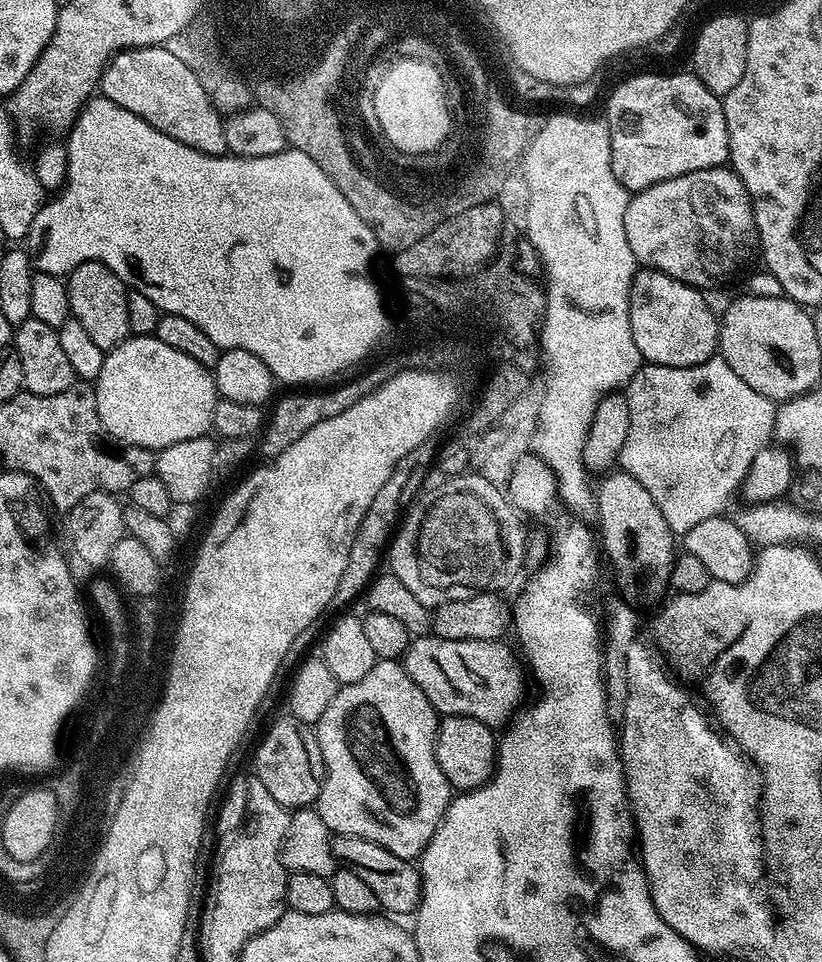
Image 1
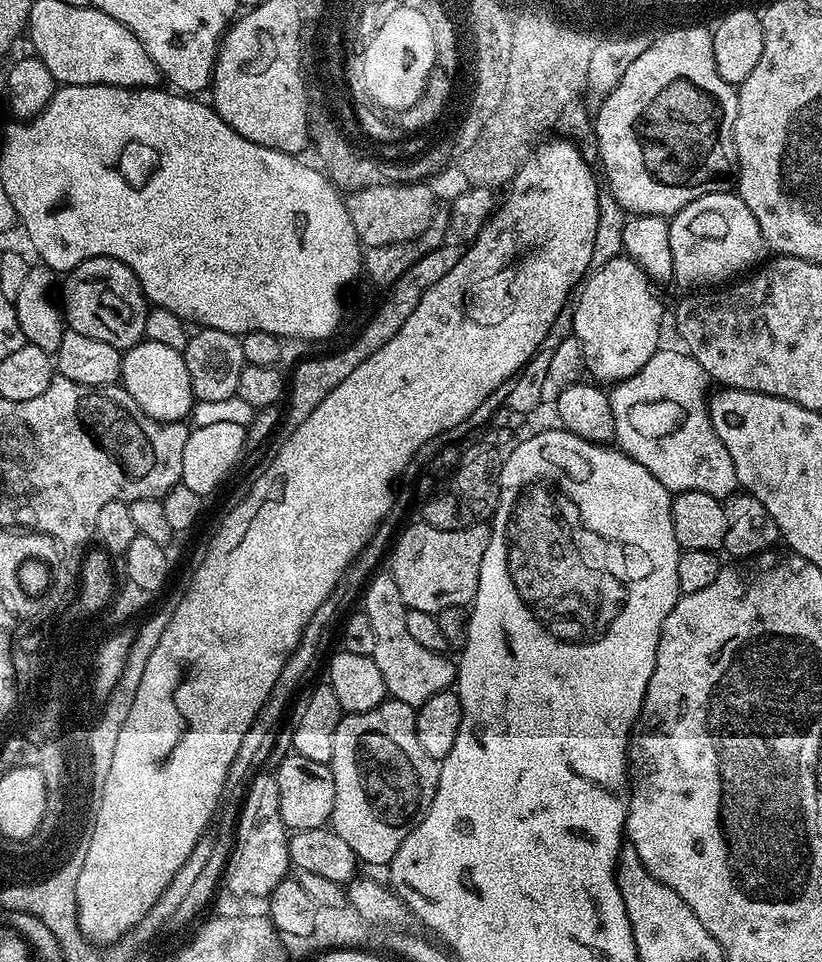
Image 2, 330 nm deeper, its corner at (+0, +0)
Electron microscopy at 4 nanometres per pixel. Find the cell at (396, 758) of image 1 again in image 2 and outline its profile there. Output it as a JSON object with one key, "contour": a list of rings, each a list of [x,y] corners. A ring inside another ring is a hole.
{"contour":[[[386,698],[374,710],[341,715],[338,730],[334,730],[334,754],[330,765],[334,774],[334,810],[330,827],[354,850],[357,861],[365,865],[391,865],[398,846],[422,822],[430,802],[438,790],[439,763],[418,746],[416,709],[406,702]]]}

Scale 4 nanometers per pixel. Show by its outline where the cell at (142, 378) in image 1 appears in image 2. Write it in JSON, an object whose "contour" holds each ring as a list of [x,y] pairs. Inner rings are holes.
{"contour":[[[145,338],[123,353],[120,374],[122,386],[150,418],[180,422],[191,413],[194,397],[183,352]]]}

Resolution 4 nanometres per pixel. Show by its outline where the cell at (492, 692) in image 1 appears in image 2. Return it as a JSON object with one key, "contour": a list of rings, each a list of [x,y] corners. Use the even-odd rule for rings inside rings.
{"contour":[[[377,571],[367,581],[363,592],[362,610],[370,618],[370,626],[374,626],[374,654],[371,658],[382,673],[388,696],[417,709],[422,702],[426,702],[426,698],[434,698],[434,694],[449,691],[456,682],[457,665],[453,661],[451,664],[447,655],[426,650],[426,646],[418,646],[418,642],[410,638],[406,630],[406,609],[402,594],[398,594],[398,586],[391,571]]]}

